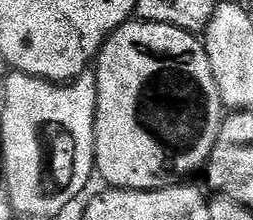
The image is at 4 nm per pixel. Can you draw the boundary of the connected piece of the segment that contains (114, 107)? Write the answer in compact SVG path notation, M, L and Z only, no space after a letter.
M138 19L126 21L107 36L105 44L99 48L99 55L93 62L95 86L97 87L97 107L95 108L95 171L100 172L110 188L136 189L149 193L152 189L169 189L180 184L182 177L195 173L206 166L213 147L223 126L225 106L221 91L217 91L217 79L213 79L213 67L209 67L209 55L202 40L194 32L165 22L147 22Z

